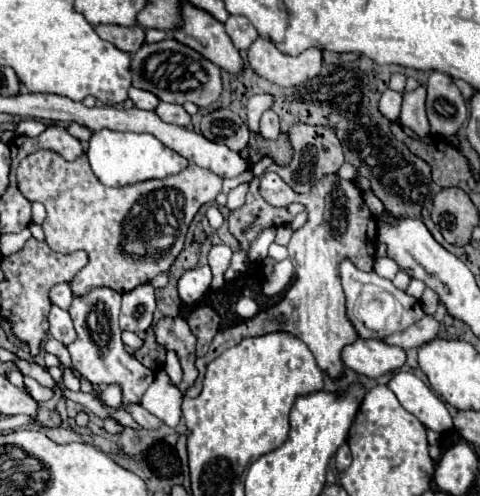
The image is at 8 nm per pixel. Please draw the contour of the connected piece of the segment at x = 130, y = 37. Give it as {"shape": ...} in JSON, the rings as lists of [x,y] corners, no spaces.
{"shape":[[[99,24],[95,26],[95,32],[115,44],[117,48],[121,48],[123,52],[135,54],[137,48],[143,46],[145,42],[145,30],[141,26],[119,26],[119,24]]]}

